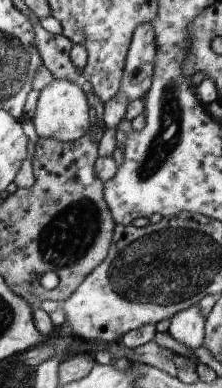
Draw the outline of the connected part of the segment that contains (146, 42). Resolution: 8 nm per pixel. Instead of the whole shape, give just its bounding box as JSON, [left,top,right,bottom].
[117,22,155,102]

